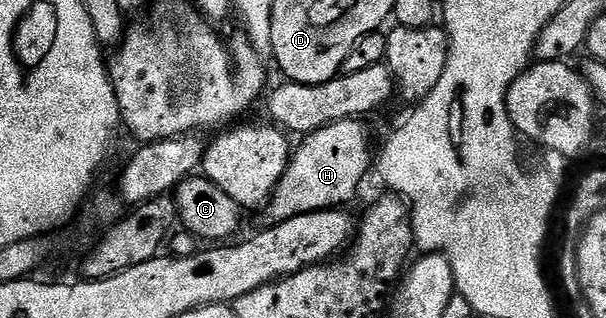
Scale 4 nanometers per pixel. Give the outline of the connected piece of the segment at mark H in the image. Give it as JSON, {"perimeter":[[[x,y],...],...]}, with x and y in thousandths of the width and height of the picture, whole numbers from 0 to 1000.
{"perimeter":[[[568,374],[515,412],[492,447],[497,450],[492,462],[488,453],[487,472],[477,491],[474,531],[434,664],[446,704],[576,645],[569,638],[587,619],[609,522],[614,513],[617,522],[619,513],[616,450],[609,440],[609,412],[599,390],[596,374]]]}

